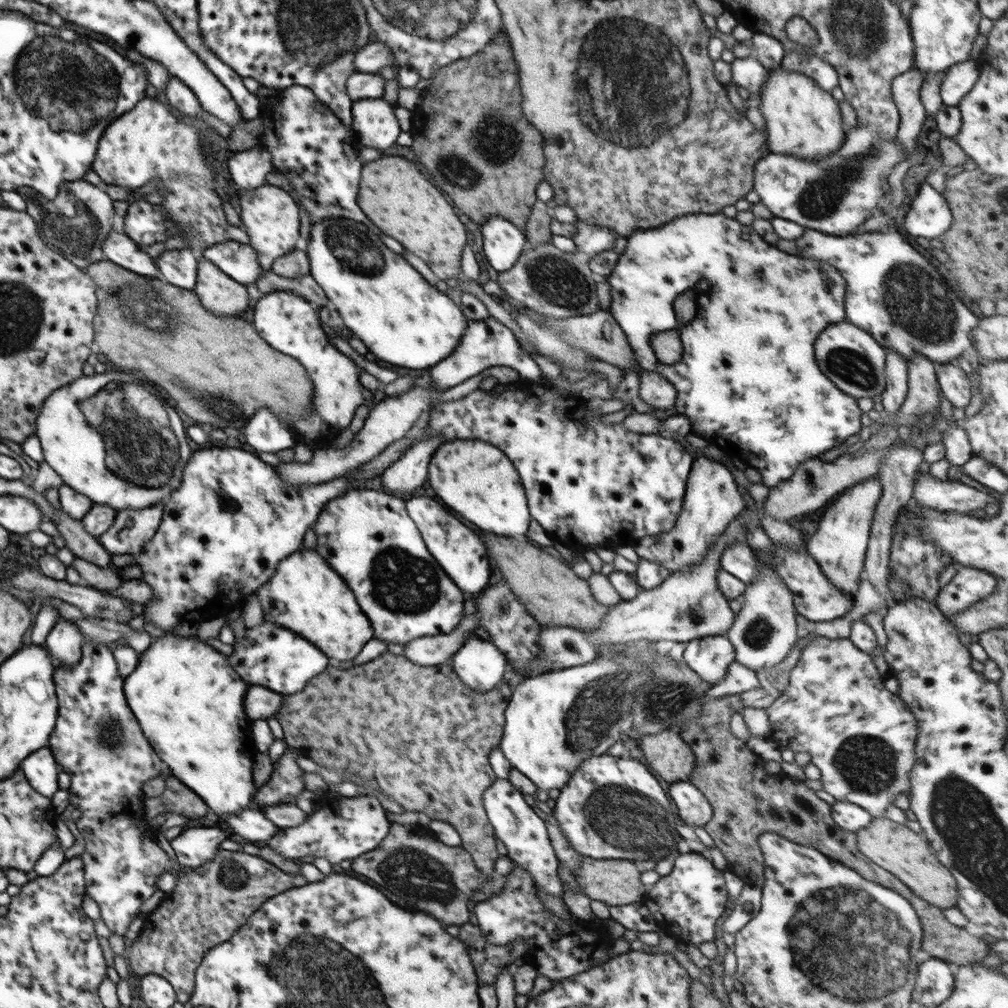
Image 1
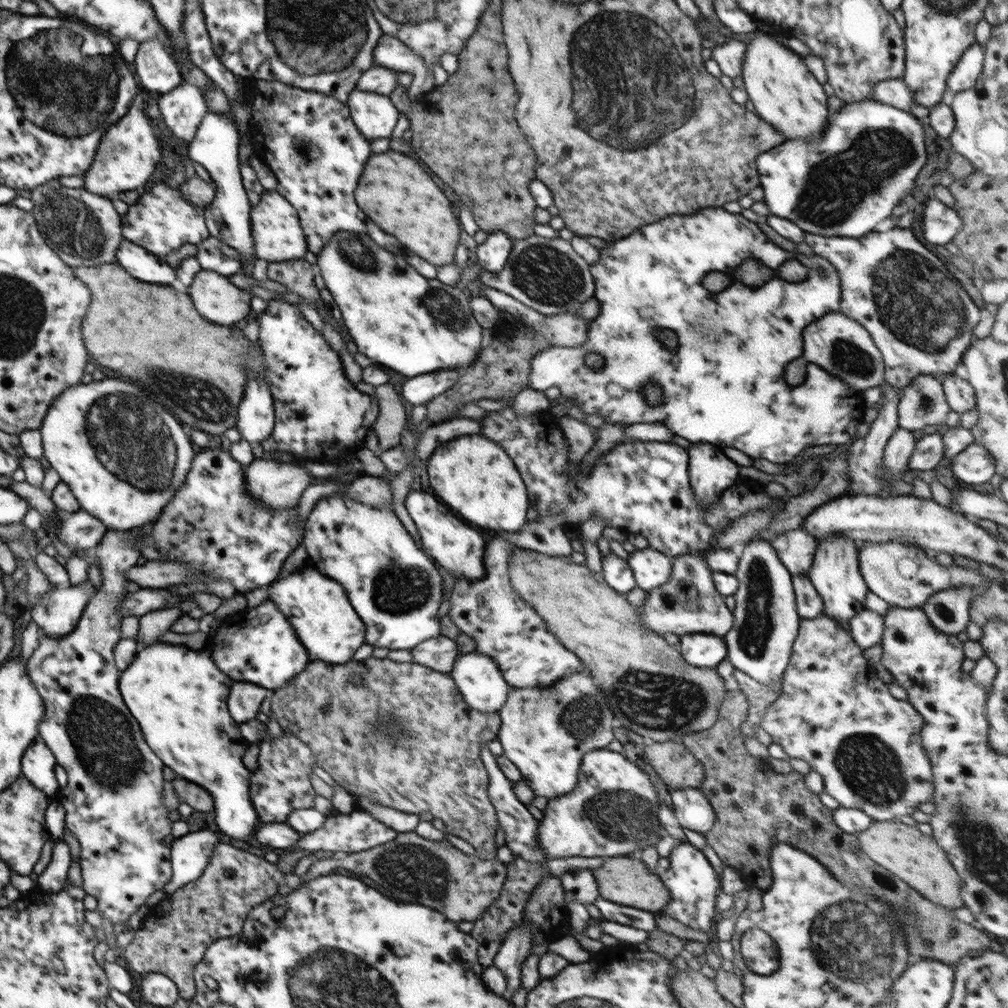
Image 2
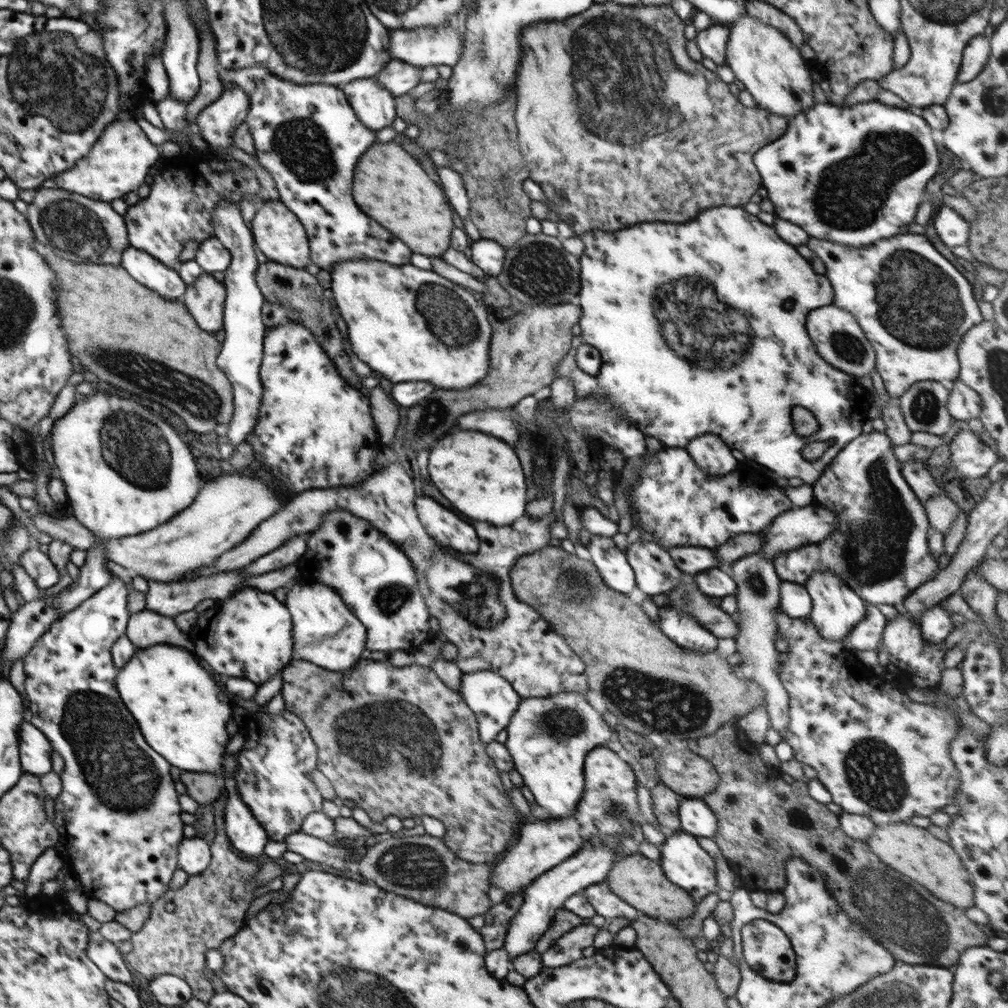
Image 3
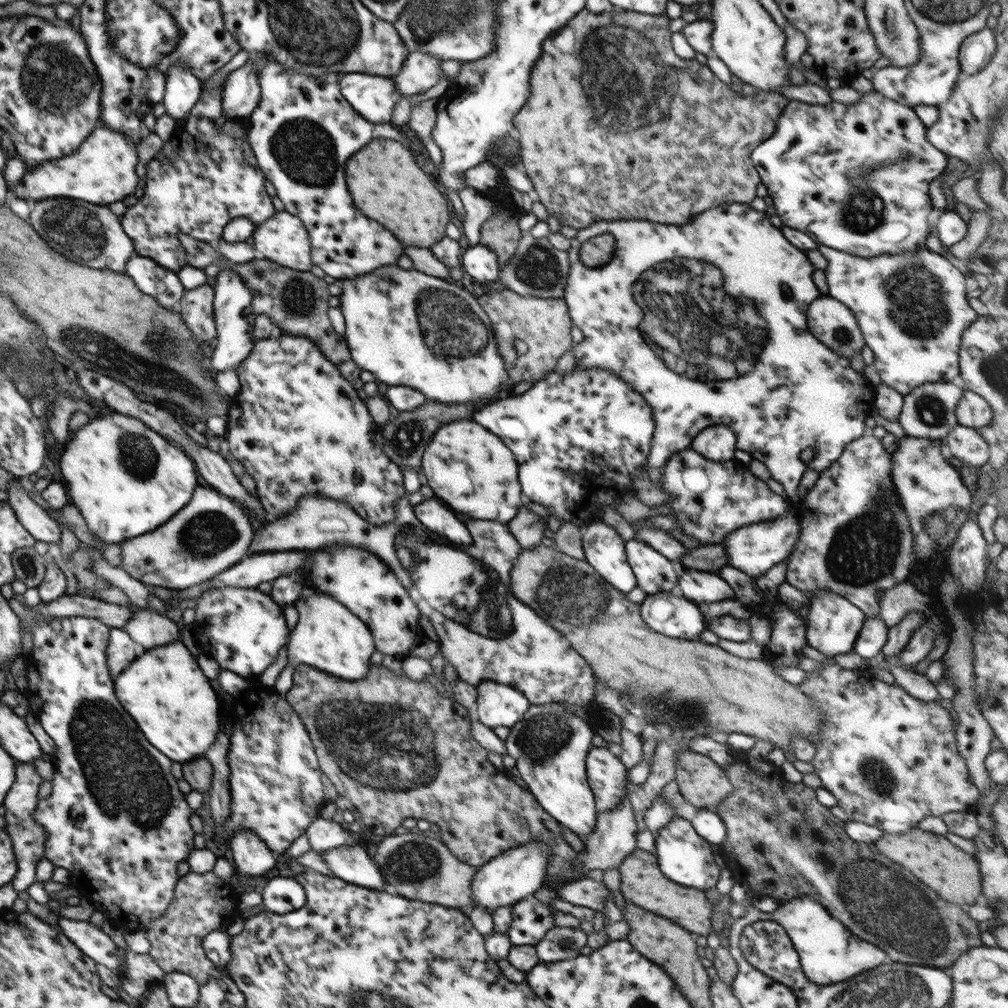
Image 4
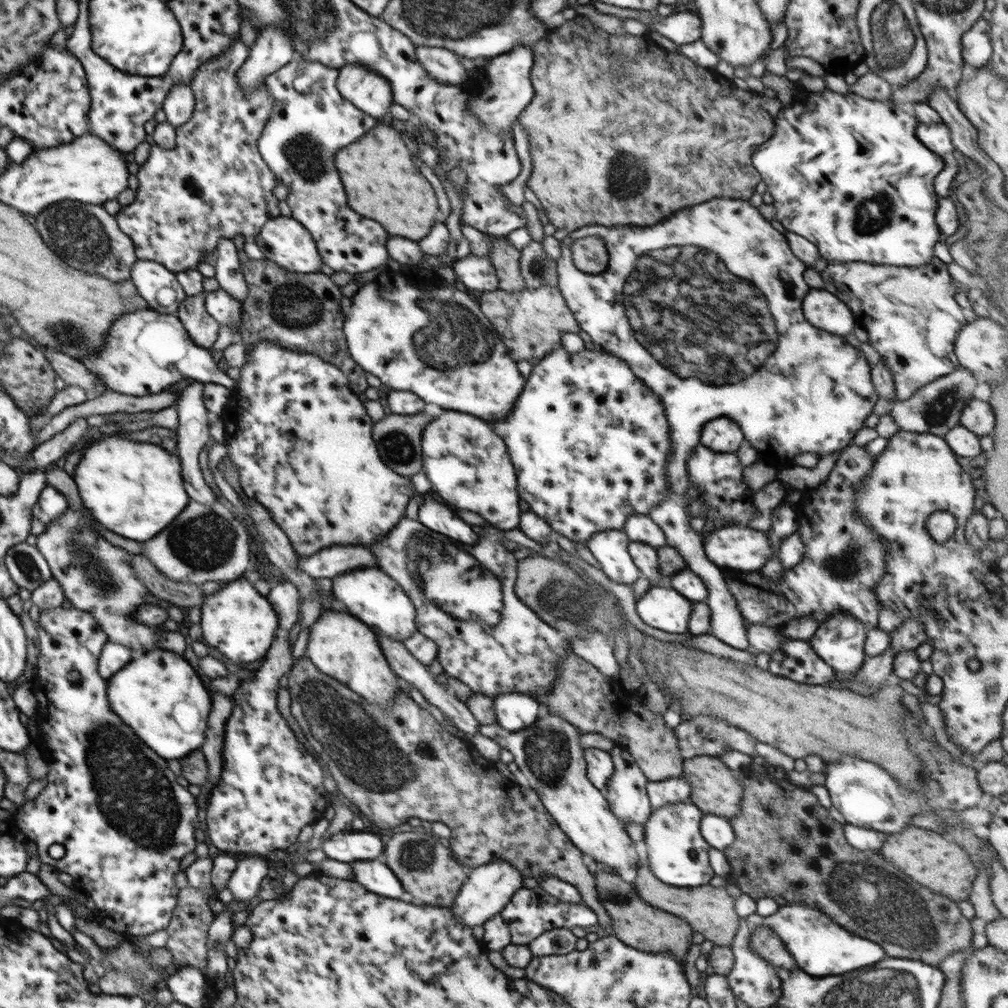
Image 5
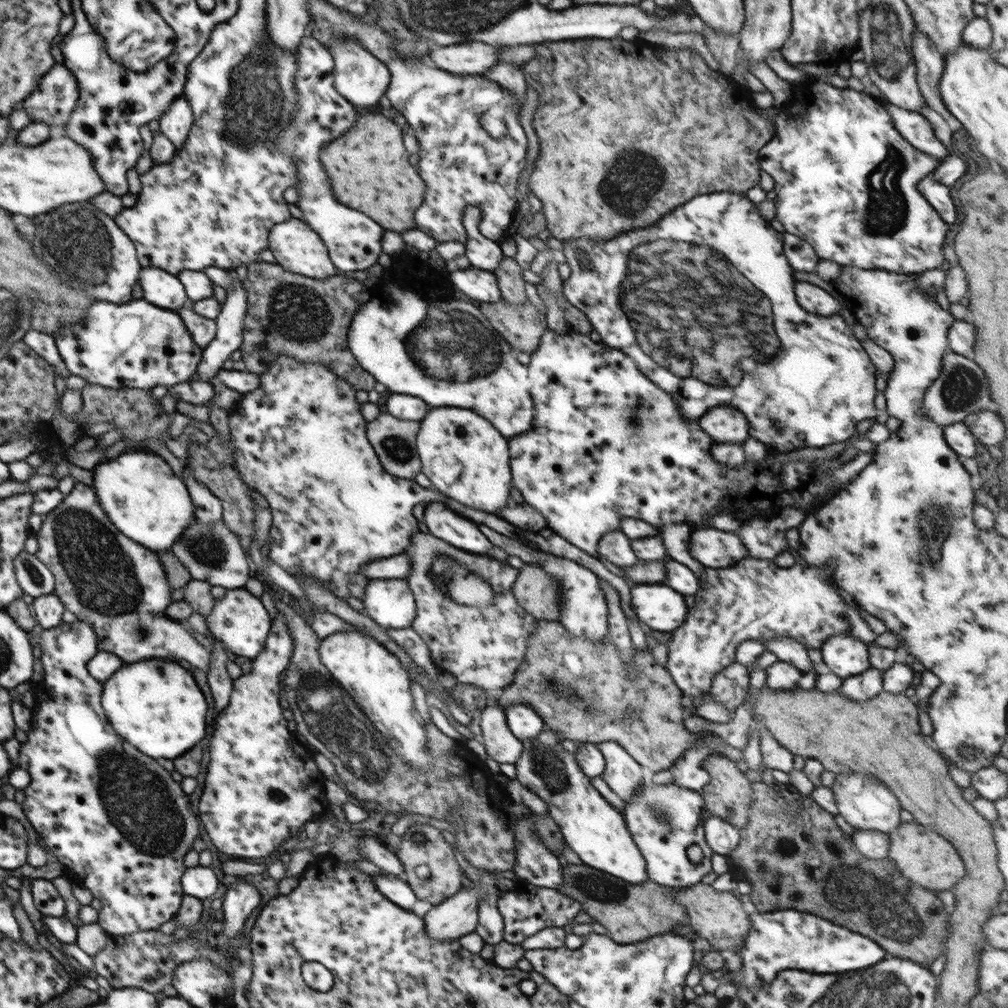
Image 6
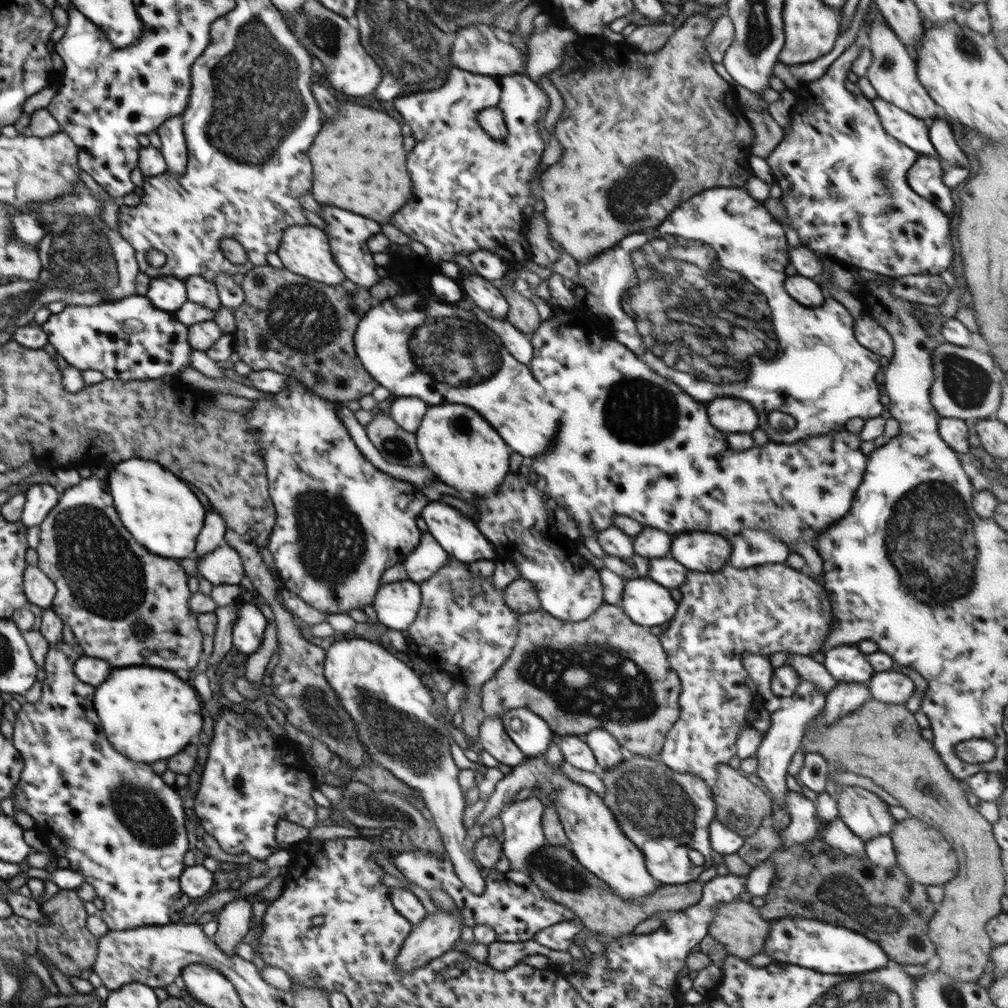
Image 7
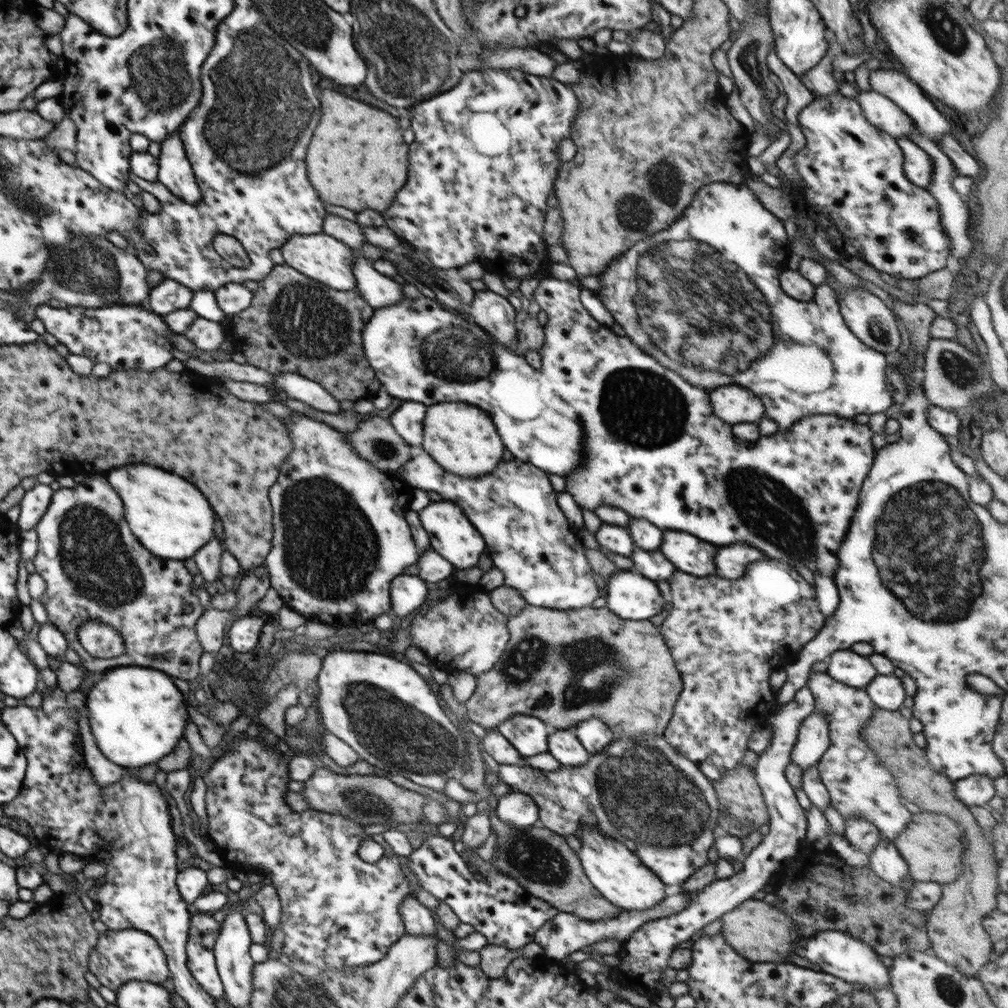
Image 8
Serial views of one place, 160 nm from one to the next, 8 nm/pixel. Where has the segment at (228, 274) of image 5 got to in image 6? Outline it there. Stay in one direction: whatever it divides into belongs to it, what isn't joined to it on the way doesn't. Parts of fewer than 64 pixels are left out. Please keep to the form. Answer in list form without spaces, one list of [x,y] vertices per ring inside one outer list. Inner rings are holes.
[[[234,271],[228,272],[232,276],[234,288],[226,291],[226,302],[221,306],[221,312],[215,318],[216,336],[206,348],[203,348],[202,360],[195,377],[204,382],[214,378],[218,370],[223,368],[224,361],[230,358],[230,354],[242,346],[248,298],[242,286],[243,281]]]

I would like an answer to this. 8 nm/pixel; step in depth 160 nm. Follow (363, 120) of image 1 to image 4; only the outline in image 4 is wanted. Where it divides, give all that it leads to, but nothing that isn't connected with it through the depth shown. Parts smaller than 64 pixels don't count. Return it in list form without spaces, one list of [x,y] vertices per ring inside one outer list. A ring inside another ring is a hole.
[[[348,73],[340,75],[338,81],[354,110],[374,124],[388,123],[396,102],[404,97],[390,77]]]

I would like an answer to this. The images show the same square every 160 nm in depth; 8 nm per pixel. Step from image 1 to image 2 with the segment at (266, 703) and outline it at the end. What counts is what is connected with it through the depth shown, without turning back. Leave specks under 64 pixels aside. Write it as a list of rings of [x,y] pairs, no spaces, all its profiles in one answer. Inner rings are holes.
[[[233,681],[232,690],[228,696],[228,710],[238,723],[252,720],[256,718],[265,698],[272,695],[273,691],[259,687],[257,684]]]

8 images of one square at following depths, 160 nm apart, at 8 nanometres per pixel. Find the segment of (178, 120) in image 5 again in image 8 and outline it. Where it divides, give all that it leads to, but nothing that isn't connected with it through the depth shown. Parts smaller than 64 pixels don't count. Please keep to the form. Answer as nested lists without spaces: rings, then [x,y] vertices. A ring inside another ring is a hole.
[[[178,132],[168,135],[161,142],[157,180],[188,204],[196,204],[201,199],[193,168]]]

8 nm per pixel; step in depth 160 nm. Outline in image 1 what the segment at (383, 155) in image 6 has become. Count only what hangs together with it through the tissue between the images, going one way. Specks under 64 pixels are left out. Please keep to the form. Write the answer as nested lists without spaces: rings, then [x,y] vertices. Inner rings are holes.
[[[386,155],[364,164],[358,206],[384,234],[396,238],[406,250],[424,260],[440,280],[448,281],[460,272],[468,234],[442,192],[438,192],[412,162]]]

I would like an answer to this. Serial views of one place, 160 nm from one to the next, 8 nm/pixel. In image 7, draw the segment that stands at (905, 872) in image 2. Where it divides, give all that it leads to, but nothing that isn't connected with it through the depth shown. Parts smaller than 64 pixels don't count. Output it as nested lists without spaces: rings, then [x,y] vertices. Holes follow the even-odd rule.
[[[909,817],[898,821],[888,835],[894,842],[898,864],[904,868],[904,872],[914,882],[920,882],[926,887],[936,886],[936,884],[945,886],[955,877],[956,870],[959,870],[958,860],[956,860],[956,856],[952,856],[950,844],[946,844],[947,840],[940,836],[934,828],[930,828],[927,823],[924,824],[922,820]],[[928,842],[930,842],[930,848],[928,848]]]

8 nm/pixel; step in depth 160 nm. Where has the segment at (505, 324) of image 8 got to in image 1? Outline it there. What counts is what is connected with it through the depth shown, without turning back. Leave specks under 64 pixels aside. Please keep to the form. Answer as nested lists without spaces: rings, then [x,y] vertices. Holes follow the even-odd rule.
[[[492,215],[481,224],[483,251],[490,266],[498,272],[508,271],[528,247],[525,234],[509,220]]]

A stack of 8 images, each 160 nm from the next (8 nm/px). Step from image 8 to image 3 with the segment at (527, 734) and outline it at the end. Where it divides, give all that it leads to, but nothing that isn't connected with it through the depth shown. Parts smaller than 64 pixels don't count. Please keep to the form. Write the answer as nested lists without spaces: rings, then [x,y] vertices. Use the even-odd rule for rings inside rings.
[[[491,670],[463,672],[459,693],[463,696],[465,703],[474,711],[478,721],[479,739],[484,745],[491,744],[497,734],[507,727],[522,699],[510,682]]]

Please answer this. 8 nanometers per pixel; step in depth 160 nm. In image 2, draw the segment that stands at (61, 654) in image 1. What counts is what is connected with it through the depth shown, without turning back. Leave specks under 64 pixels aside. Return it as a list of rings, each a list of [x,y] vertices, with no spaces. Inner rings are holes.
[[[88,579],[68,587],[55,587],[32,604],[33,621],[50,638],[66,636],[75,629],[96,591]]]

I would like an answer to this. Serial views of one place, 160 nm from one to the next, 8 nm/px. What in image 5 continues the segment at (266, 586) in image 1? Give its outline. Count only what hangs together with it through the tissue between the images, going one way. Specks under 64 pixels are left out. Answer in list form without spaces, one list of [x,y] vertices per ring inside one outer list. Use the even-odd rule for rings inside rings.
[[[322,610],[316,622],[309,626],[304,655],[320,672],[340,680],[372,704],[391,707],[394,695],[400,689],[396,674],[389,666],[375,632],[350,613]]]

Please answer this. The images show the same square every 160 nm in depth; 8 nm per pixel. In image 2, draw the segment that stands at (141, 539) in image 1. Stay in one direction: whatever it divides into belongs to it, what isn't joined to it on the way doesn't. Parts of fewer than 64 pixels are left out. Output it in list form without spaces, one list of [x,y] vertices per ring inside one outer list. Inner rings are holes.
[[[138,528],[130,529],[129,531],[110,529],[106,531],[103,539],[96,546],[96,557],[98,557],[101,562],[101,573],[103,574],[104,579],[103,585],[97,589],[93,598],[90,598],[89,603],[83,610],[78,624],[70,634],[61,636],[61,638],[50,638],[49,636],[42,634],[38,648],[27,660],[27,673],[46,705],[45,716],[43,716],[43,719],[39,722],[39,736],[44,739],[46,746],[48,746],[48,749],[54,754],[57,765],[62,766],[67,772],[68,785],[64,788],[66,794],[64,794],[64,798],[62,798],[62,802],[64,802],[63,808],[65,809],[65,828],[76,835],[81,846],[79,863],[84,881],[81,890],[84,892],[84,895],[92,896],[97,900],[97,911],[102,917],[105,917],[106,920],[110,920],[113,925],[127,923],[130,916],[132,916],[142,904],[145,904],[152,894],[162,890],[164,886],[170,882],[169,880],[172,876],[171,844],[175,838],[172,836],[171,831],[172,822],[169,820],[170,811],[168,811],[162,804],[164,784],[166,782],[162,772],[164,764],[162,764],[162,760],[160,760],[160,758],[148,748],[148,744],[144,742],[144,736],[142,736],[142,732],[140,732],[140,726],[138,726],[138,722],[134,720],[134,716],[130,714],[130,709],[126,706],[126,703],[122,698],[119,689],[121,671],[117,668],[113,655],[114,647],[121,639],[120,626],[123,616],[121,616],[121,612],[119,612],[119,602],[126,594],[124,586],[126,586],[128,580],[125,578],[125,572],[141,562],[141,556],[139,555],[139,552],[136,552],[136,548],[134,548],[134,542],[137,542],[141,536],[145,536],[145,531],[148,530],[140,530],[140,528]]]

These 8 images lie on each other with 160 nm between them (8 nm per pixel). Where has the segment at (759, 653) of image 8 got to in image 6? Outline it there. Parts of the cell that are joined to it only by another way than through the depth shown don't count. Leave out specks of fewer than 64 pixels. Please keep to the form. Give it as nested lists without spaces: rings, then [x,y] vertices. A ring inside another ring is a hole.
[[[748,557],[726,568],[705,567],[703,578],[698,578],[699,589],[694,596],[696,606],[689,609],[684,622],[671,633],[672,638],[667,644],[669,653],[665,667],[683,692],[684,705],[693,706],[690,698],[694,700],[709,695],[713,678],[737,660],[736,647],[745,640],[757,640],[765,646],[770,639],[790,637],[806,648],[819,649],[829,636],[849,632],[867,644],[873,642],[877,634],[860,615],[863,608],[853,608],[844,601],[847,592],[834,582],[832,576],[830,565],[821,567],[797,562],[784,568],[778,567],[774,561]],[[699,730],[692,732],[697,738],[692,749],[684,752],[684,755],[674,763],[674,767],[656,773],[652,782],[654,785],[674,784],[692,791],[702,791],[706,784],[710,783],[710,775],[704,769],[704,762],[710,756],[720,756],[714,749],[713,738],[718,737],[711,730]]]

